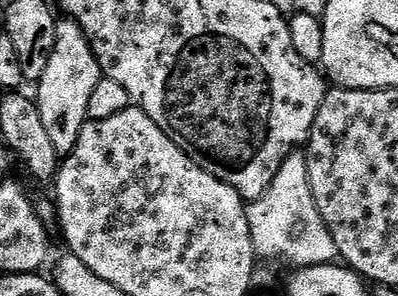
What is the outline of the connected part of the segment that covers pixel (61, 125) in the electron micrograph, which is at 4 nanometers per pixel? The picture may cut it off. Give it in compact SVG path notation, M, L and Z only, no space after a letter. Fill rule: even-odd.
M69 18L59 19L56 26L56 46L44 74L36 82L38 96L36 103L40 110L40 119L49 135L52 146L59 154L71 152L78 145L80 130L84 130L88 120L88 102L96 91L96 82L103 80L102 67L80 26Z

